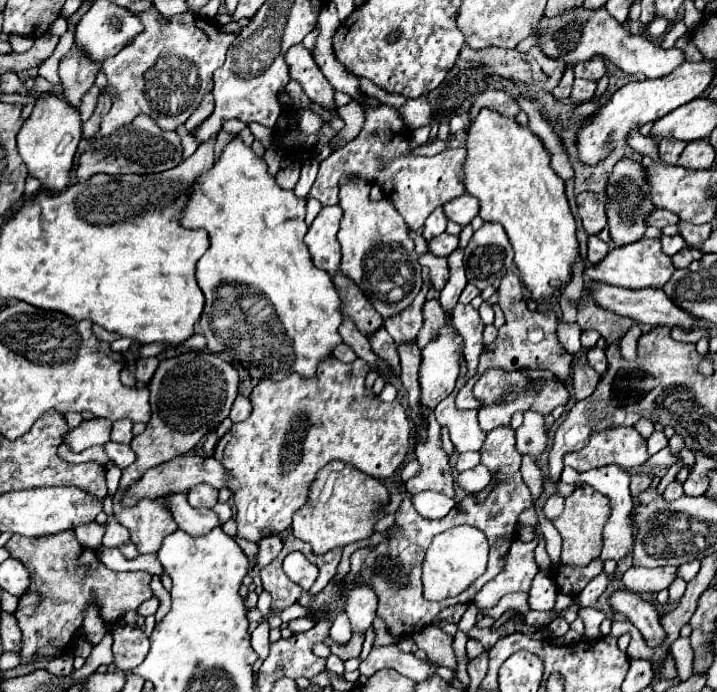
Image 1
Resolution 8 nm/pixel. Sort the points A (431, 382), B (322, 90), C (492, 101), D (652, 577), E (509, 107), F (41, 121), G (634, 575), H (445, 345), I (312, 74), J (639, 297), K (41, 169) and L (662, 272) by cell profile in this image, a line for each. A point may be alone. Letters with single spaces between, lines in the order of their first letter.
A H
B I
C E
D G
F K
J
L

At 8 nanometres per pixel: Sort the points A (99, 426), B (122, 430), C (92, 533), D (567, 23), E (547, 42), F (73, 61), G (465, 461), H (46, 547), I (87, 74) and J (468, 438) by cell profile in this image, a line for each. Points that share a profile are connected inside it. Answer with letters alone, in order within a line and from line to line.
A
B
C
D E
F I
G
H
J

